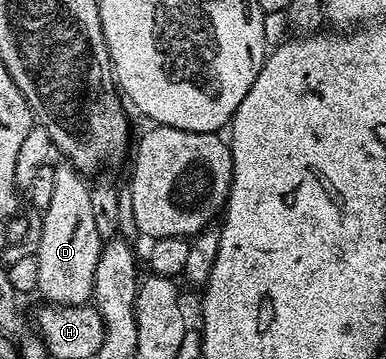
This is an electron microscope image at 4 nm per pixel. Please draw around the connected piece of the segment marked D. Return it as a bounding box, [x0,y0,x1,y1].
[34,164,102,306]

